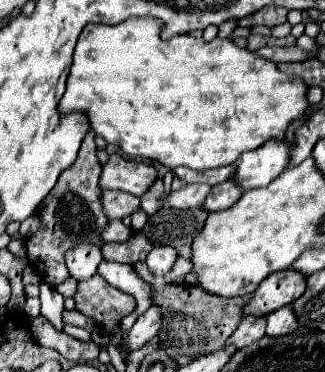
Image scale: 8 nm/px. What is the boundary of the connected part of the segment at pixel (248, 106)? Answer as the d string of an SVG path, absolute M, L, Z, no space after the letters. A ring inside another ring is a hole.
M134 17L134 19L128 19L124 23L118 23L118 25L100 25L100 23L88 23L82 33L80 33L80 39L76 43L76 49L74 49L74 61L72 61L72 69L70 69L70 75L68 75L68 81L66 81L66 93L64 97L60 99L58 103L58 111L62 115L68 115L68 113L76 113L76 111L82 111L88 121L90 121L90 129L104 137L106 143L114 143L122 149L122 153L126 153L128 157L132 159L152 159L152 161L160 161L162 165L174 169L178 165L186 165L190 169L196 169L196 171L206 171L206 169L214 169L214 167L220 167L220 165L230 165L234 163L244 151L252 151L256 147L260 147L262 143L266 143L268 139L276 137L276 139L284 139L284 131L288 127L288 123L292 123L294 119L302 117L304 109L308 107L308 101L304 97L306 93L306 83L296 77L296 75L286 75L286 73L280 73L276 63L268 61L268 59L262 59L262 57L256 57L252 51L248 49L240 49L236 47L230 39L220 39L216 37L214 41L206 43L204 39L196 39L192 35L180 35L178 37L178 53L170 53L170 43L160 39L160 31L162 31L162 23L158 19L152 19L152 17Z

